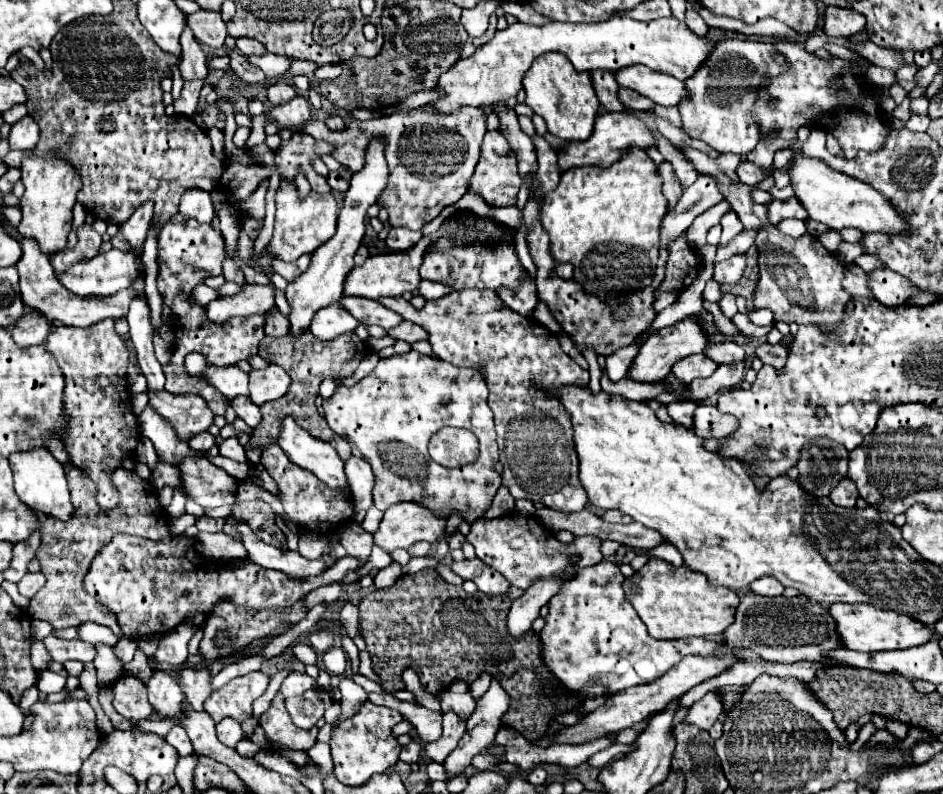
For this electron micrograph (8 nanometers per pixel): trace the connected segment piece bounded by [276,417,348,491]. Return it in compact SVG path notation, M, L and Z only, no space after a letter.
M284 417L280 423L280 435L276 441L288 459L302 469L312 471L328 487L344 487L348 491L348 479L344 477L344 463L336 455L330 443L322 443L300 429L292 417Z

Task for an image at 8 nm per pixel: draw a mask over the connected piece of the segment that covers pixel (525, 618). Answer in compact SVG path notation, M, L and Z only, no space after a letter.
M556 575L554 579L538 579L538 583L530 585L526 593L512 603L512 609L508 613L508 629L514 637L520 637L532 627L538 611L560 591L562 583L562 575Z

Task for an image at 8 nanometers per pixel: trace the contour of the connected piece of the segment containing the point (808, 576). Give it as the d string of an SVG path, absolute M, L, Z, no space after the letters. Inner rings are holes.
M564 385L560 387L554 397L566 407L570 419L572 419L572 429L574 429L574 447L578 453L578 463L580 463L580 481L582 487L588 495L590 505L608 511L608 509L618 509L624 515L630 515L634 521L642 523L644 527L650 527L654 531L658 531L668 543L676 545L680 549L680 553L684 555L686 567L700 571L708 577L710 585L722 585L728 587L732 591L746 591L750 587L752 581L764 577L764 575L774 575L784 587L794 587L798 589L802 595L806 595L810 601L816 603L886 603L888 591L874 591L874 567L878 567L878 561L882 561L882 551L886 551L886 547L890 547L890 543L904 543L904 539L890 539L888 535L884 535L884 521L880 519L880 513L874 507L868 509L842 509L836 507L828 497L812 497L806 491L800 489L800 485L788 477L776 477L770 481L770 485L766 487L766 491L758 491L752 483L752 471L744 467L742 461L738 459L720 459L718 453L706 451L702 447L702 439L694 435L692 429L680 427L680 425L672 425L672 423L662 423L656 413L646 405L646 403L638 403L638 401L628 401L622 395L610 395L610 393L592 393L588 387L578 387L578 385Z

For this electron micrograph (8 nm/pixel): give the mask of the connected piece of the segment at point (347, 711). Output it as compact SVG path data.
M342 677L342 683L340 683L340 691L342 691L342 713L340 717L332 723L332 727L338 727L342 721L350 719L352 715L356 715L360 711L360 707L368 701L366 699L366 691L354 683L350 683L348 677Z

